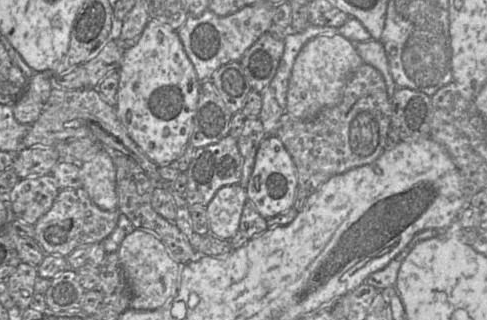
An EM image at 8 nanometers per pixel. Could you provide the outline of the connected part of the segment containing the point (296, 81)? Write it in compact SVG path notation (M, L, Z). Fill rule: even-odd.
M339 33L309 39L293 65L286 95L285 111L298 120L310 120L323 109L338 104L349 76L363 63L353 44Z

